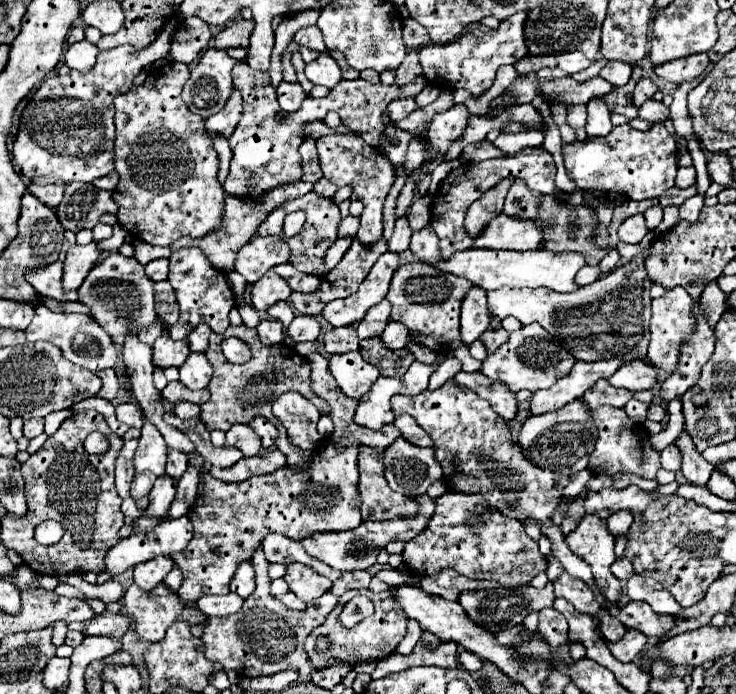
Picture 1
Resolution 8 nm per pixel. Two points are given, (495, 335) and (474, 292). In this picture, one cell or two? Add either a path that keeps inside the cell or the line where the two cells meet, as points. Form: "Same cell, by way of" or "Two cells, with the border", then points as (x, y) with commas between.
Two cells, with the border (479, 339), (479, 337), (487, 330), (487, 327), (489, 327), (492, 316)

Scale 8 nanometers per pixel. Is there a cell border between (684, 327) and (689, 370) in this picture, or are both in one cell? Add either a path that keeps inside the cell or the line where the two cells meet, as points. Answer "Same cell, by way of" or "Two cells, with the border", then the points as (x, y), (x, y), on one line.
Two cells, with the border (671, 373), (677, 370), (682, 348), (685, 348), (688, 340), (693, 338), (697, 332), (698, 323), (693, 313), (694, 308), (697, 306)

